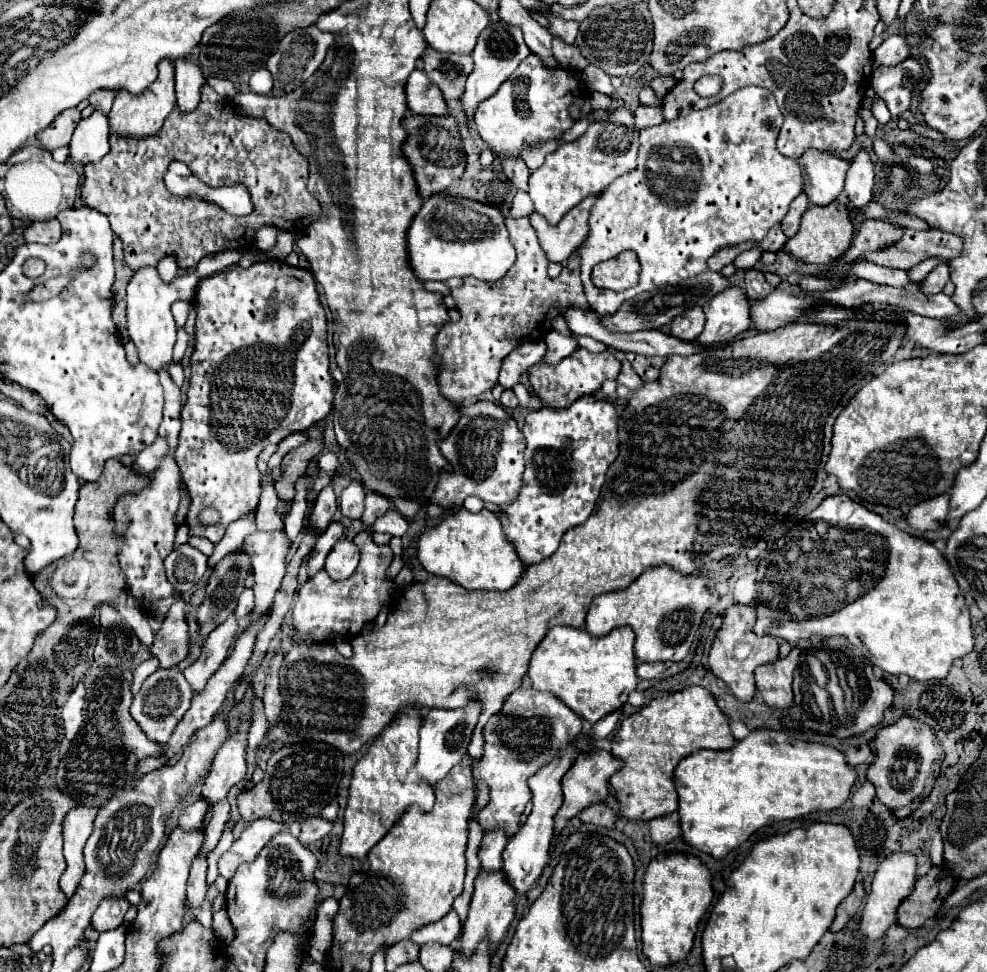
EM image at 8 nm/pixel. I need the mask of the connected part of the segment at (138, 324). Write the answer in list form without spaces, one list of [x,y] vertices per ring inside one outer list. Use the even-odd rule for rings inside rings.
[[[222,251],[205,256],[198,263],[195,272],[191,273],[191,275],[177,277],[173,281],[173,285],[163,283],[159,279],[159,273],[157,273],[155,267],[139,269],[133,275],[133,279],[127,285],[127,297],[125,297],[125,301],[127,301],[127,331],[129,331],[131,341],[137,347],[141,363],[145,363],[153,371],[161,371],[161,369],[169,367],[169,363],[173,359],[173,345],[175,345],[175,331],[177,331],[173,315],[171,315],[171,305],[177,299],[191,301],[199,280],[238,264],[241,257],[242,254],[239,251]],[[145,281],[149,281],[149,283],[145,283]]]

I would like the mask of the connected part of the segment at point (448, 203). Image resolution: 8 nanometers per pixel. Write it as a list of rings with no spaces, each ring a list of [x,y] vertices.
[[[439,193],[435,197],[429,197],[423,205],[423,209],[415,215],[411,227],[409,227],[409,261],[415,271],[415,275],[421,281],[447,281],[451,277],[477,277],[487,283],[495,283],[505,277],[505,273],[515,263],[515,247],[511,245],[505,217],[495,207],[483,205],[473,199],[455,197],[449,193]]]

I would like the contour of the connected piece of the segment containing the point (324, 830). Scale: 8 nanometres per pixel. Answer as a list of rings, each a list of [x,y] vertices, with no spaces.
[[[309,817],[307,821],[301,823],[301,833],[297,839],[303,845],[311,845],[311,843],[323,839],[331,831],[331,827],[333,827],[331,821],[325,821],[321,817]]]

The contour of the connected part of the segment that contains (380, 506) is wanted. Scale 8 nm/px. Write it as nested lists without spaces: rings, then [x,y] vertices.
[[[367,493],[365,511],[361,515],[361,523],[365,527],[373,527],[375,519],[391,509],[391,501],[383,501],[383,497],[375,497],[375,493]]]

